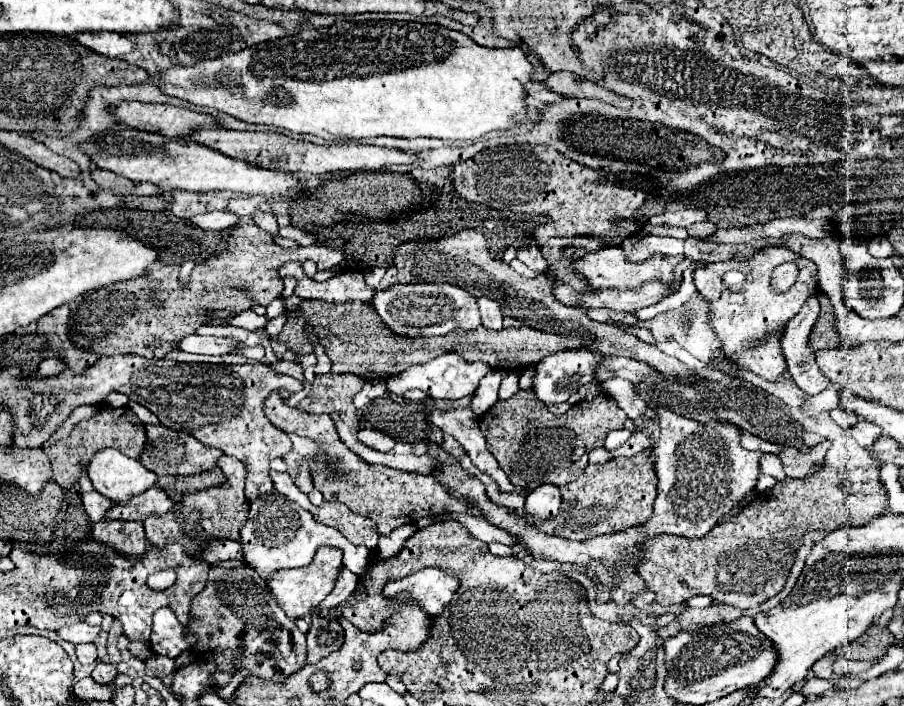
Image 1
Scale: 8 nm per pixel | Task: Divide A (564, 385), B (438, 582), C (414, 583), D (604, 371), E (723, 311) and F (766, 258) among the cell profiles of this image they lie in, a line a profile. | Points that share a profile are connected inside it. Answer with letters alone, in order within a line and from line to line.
A
B C
D
E F

